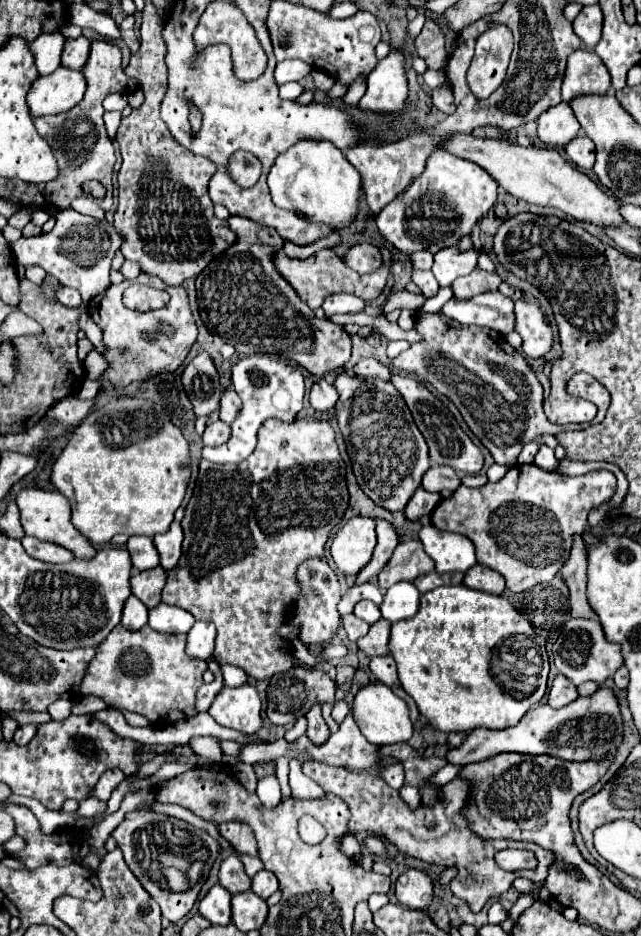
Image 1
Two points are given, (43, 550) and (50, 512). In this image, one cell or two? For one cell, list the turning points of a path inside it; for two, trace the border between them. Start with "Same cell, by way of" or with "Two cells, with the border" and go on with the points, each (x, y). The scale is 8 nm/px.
Two cells, with the border (26, 534), (37, 537), (41, 541), (50, 541), (51, 543), (61, 545), (61, 547), (66, 547), (75, 554), (75, 557)

